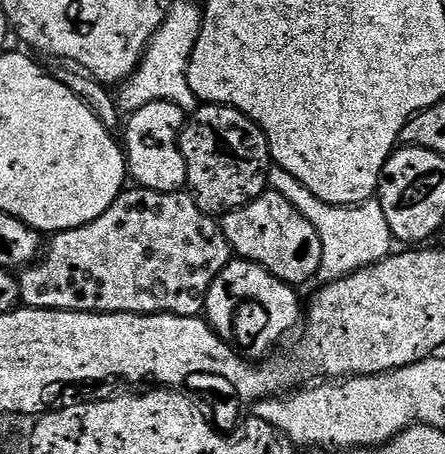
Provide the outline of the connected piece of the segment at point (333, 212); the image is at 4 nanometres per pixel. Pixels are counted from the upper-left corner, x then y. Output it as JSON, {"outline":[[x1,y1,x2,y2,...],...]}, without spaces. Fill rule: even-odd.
{"outline":[[273,167,268,173,268,188,282,194,282,198,286,198,286,202,290,202,290,206,294,206,306,218,306,222,318,230,318,238,322,242,322,262,315,279,320,280,321,285,338,282,393,255,394,237,390,225,386,223,386,214,382,214,379,199,373,198,358,204,320,200,310,190,306,190,298,178,278,167]]}

